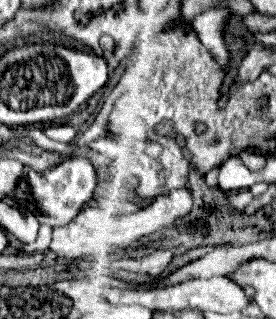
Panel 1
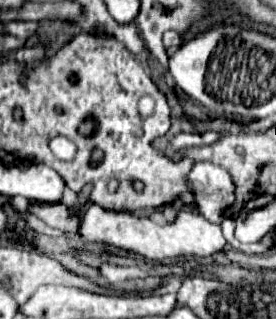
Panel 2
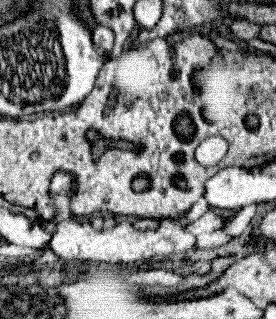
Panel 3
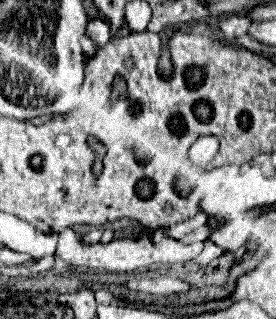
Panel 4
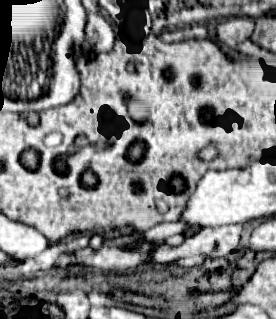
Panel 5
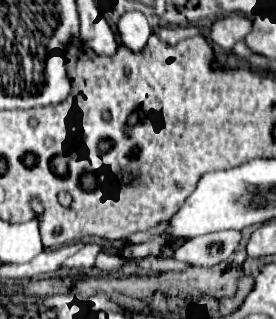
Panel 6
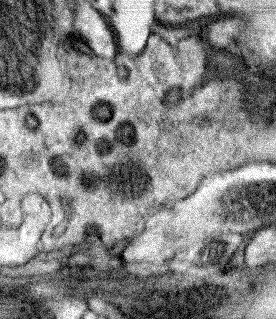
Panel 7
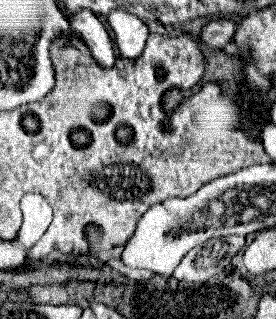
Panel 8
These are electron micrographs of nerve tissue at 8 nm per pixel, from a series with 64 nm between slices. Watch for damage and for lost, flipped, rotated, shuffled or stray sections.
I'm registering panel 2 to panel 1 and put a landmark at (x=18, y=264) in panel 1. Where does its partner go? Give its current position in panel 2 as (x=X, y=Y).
(x=256, y=260)

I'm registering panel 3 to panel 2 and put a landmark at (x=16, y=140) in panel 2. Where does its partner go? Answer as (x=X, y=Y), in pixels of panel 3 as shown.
(x=259, y=140)

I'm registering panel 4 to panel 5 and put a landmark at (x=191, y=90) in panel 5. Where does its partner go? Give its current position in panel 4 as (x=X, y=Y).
(x=186, y=87)

